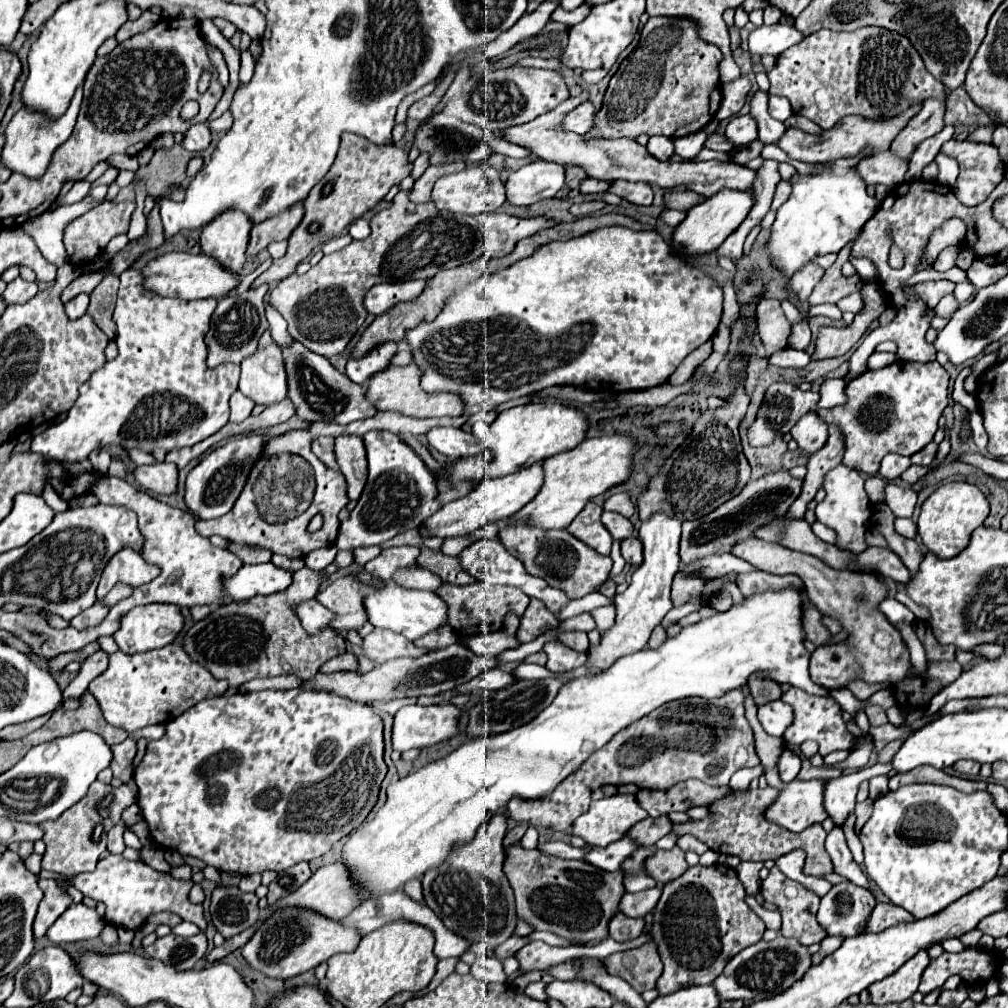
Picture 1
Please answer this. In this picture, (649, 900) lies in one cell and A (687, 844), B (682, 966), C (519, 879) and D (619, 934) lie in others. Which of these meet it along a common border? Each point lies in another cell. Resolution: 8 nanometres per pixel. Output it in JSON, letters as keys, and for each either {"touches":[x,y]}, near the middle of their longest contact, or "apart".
{"A":"apart","B":{"touches":[658,901]},"C":{"touches":[620,901]},"D":{"touches":[631,916]}}

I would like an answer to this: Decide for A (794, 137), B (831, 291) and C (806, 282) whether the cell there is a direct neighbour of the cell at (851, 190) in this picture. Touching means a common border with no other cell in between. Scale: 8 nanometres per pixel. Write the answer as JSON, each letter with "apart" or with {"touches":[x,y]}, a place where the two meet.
{"A":{"touches":[817,164]},"B":{"touches":[844,245]},"C":{"touches":[800,269]}}

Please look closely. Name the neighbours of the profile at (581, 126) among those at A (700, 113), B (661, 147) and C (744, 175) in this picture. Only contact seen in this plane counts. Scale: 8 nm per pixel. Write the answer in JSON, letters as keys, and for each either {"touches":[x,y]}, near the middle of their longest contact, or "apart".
{"A":{"touches":[593,123]},"B":"apart","C":{"touches":[565,128]}}

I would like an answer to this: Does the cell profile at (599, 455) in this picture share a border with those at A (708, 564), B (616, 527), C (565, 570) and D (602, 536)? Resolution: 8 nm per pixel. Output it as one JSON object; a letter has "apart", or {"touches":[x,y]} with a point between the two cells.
{"A":"apart","B":"apart","C":{"touches":[534,527]},"D":{"touches":[577,514]}}

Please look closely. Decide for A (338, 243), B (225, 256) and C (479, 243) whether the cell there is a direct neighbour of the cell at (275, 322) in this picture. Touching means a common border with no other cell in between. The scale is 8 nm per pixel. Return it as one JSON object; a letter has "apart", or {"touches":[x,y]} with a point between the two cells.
{"A":"apart","B":"apart","C":{"touches":[282,316]}}

